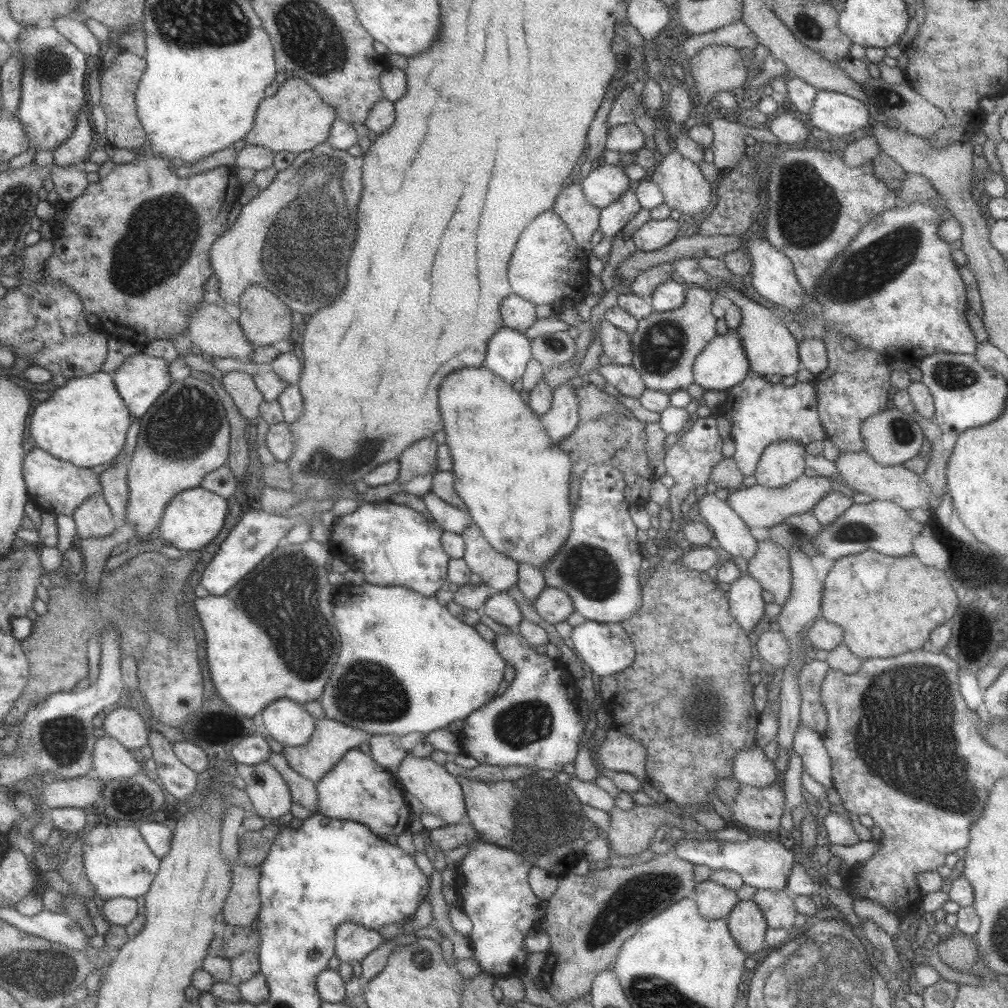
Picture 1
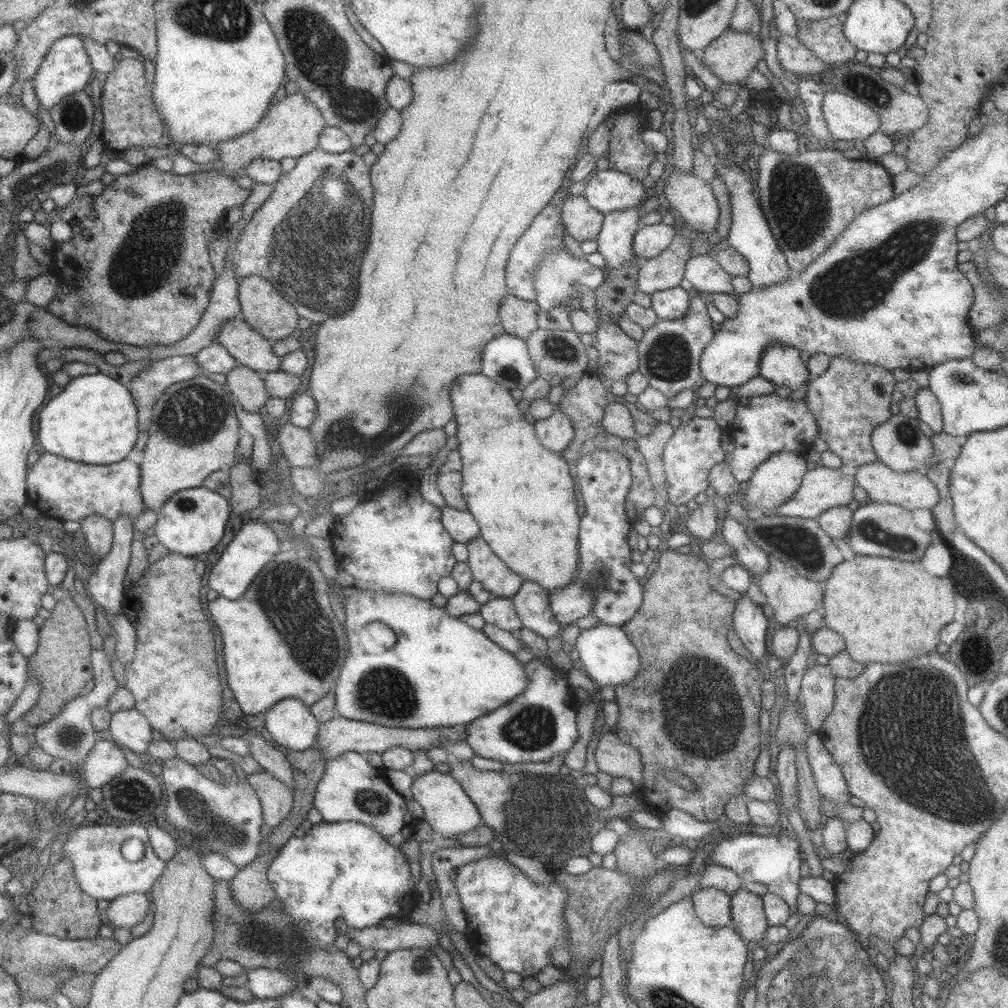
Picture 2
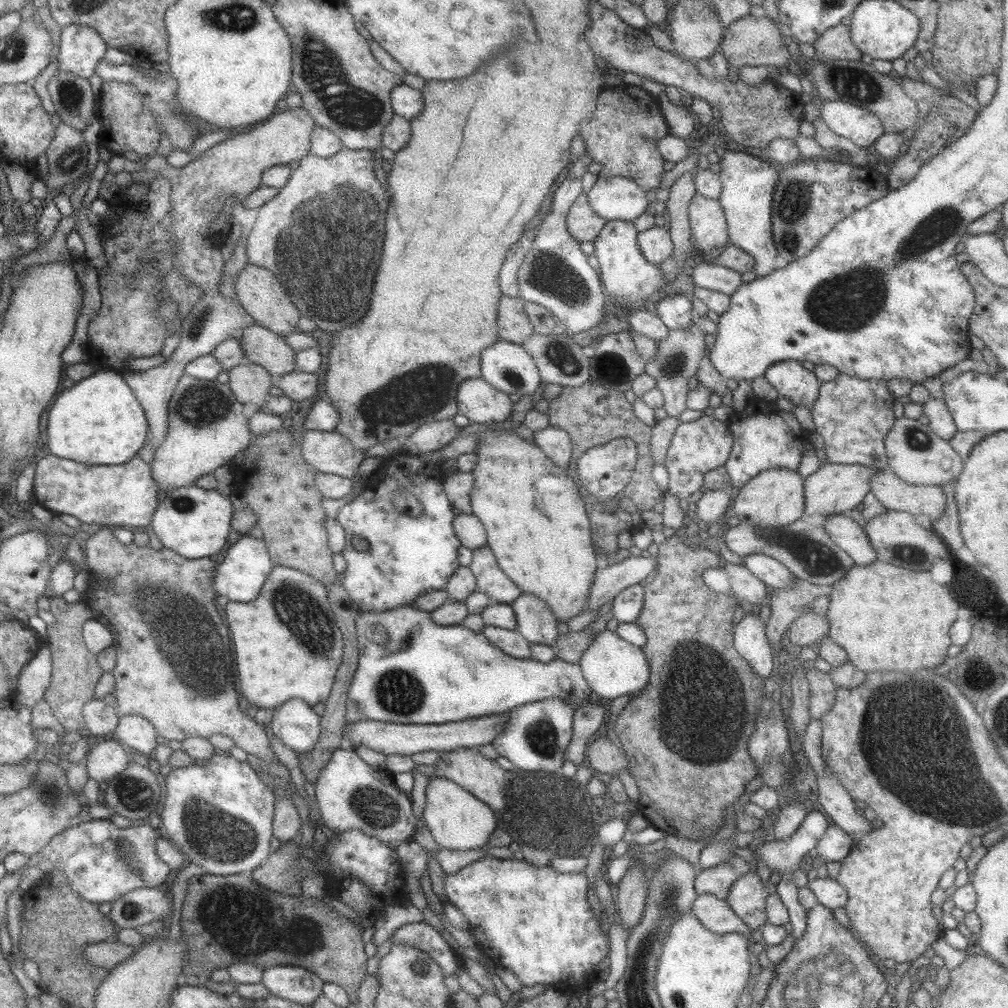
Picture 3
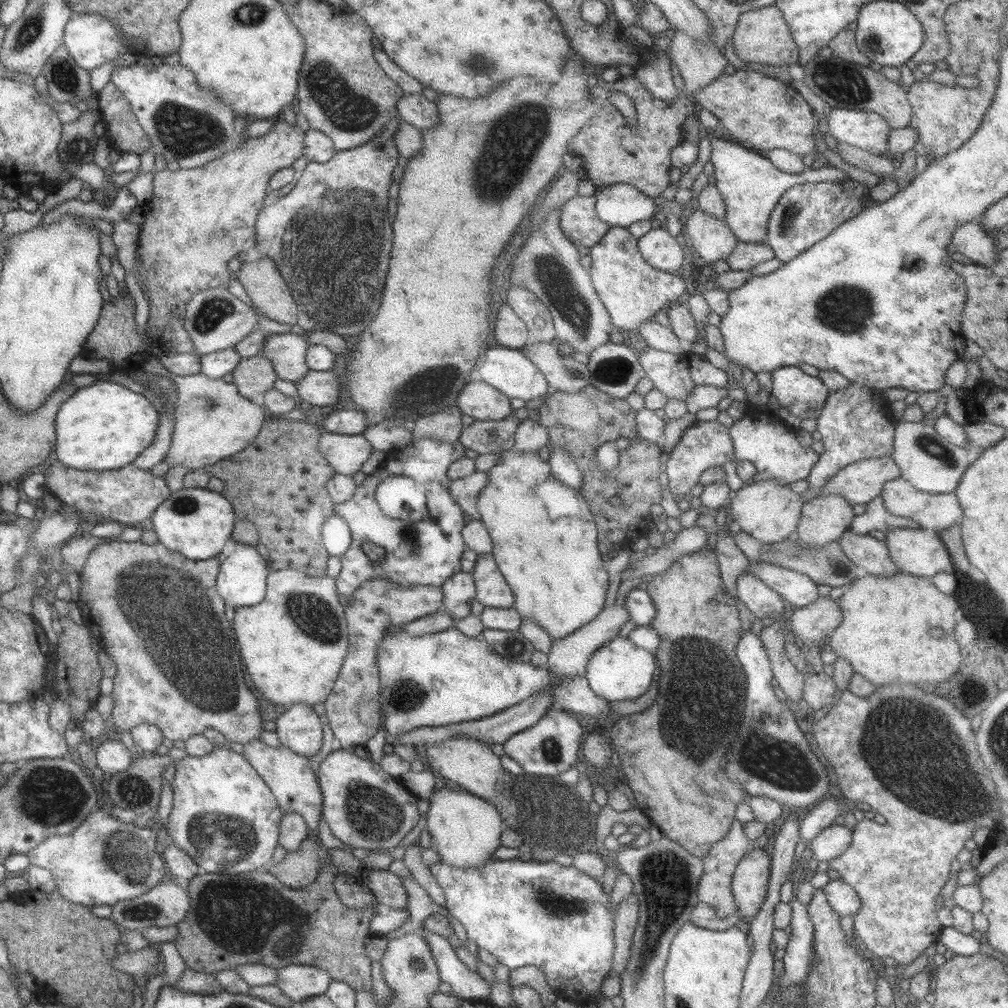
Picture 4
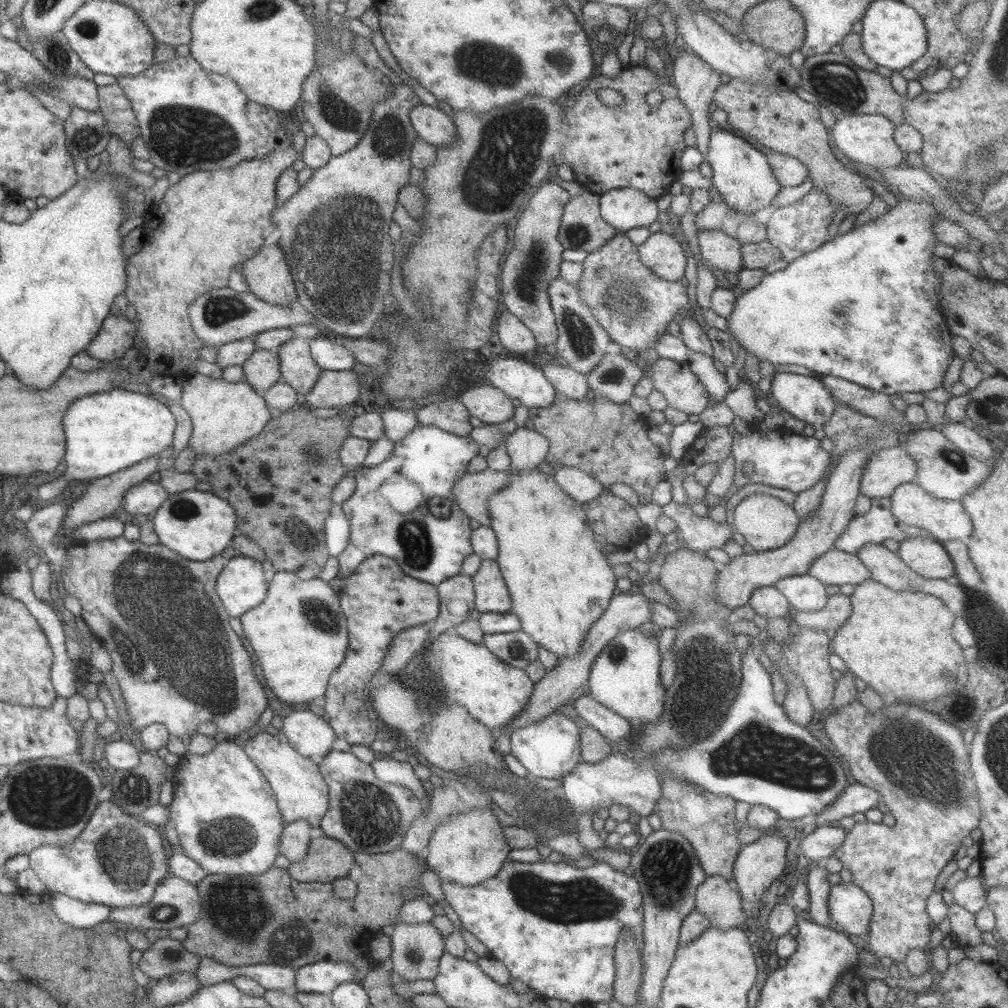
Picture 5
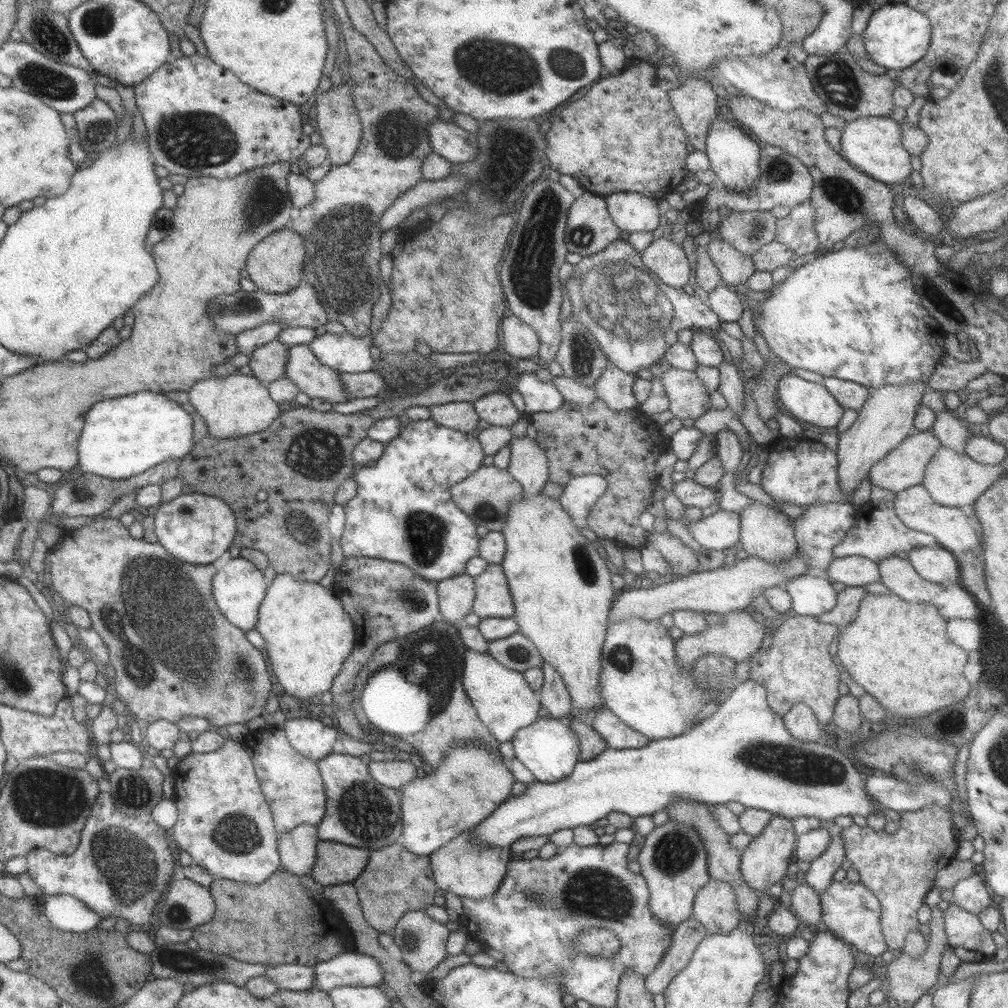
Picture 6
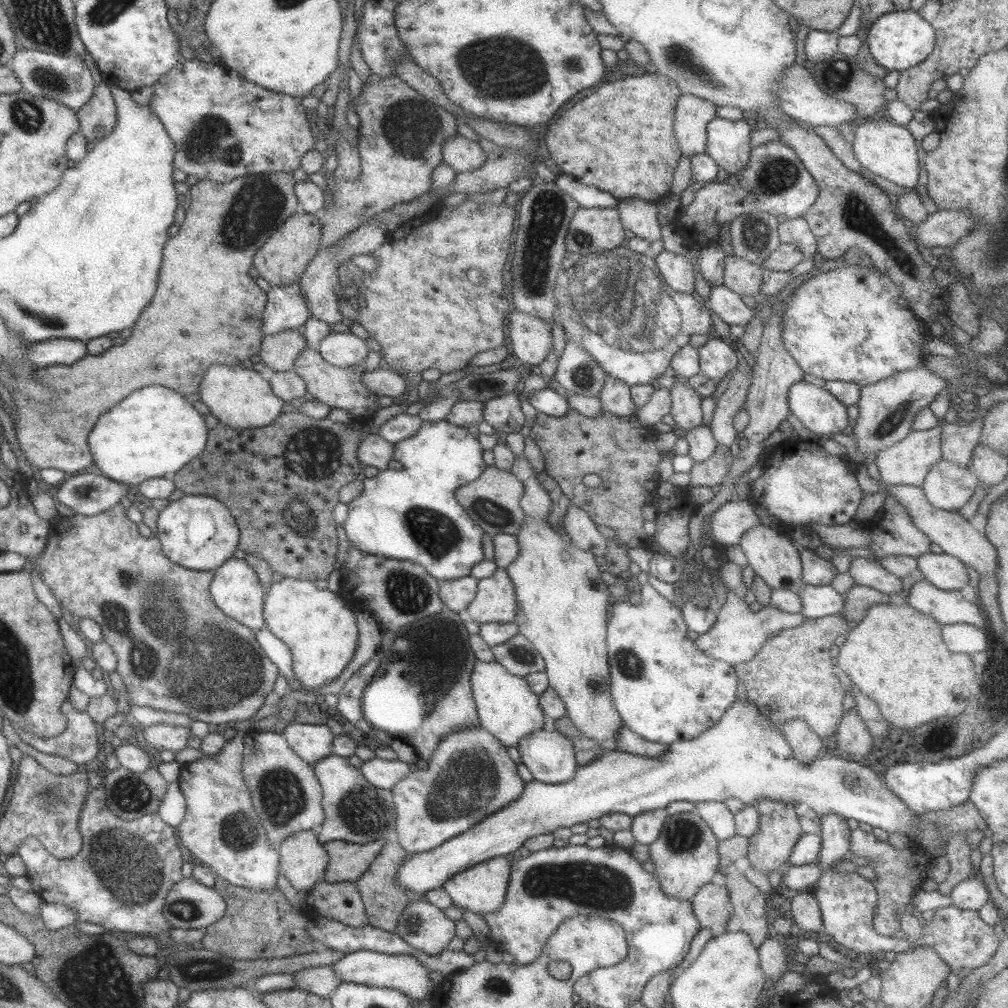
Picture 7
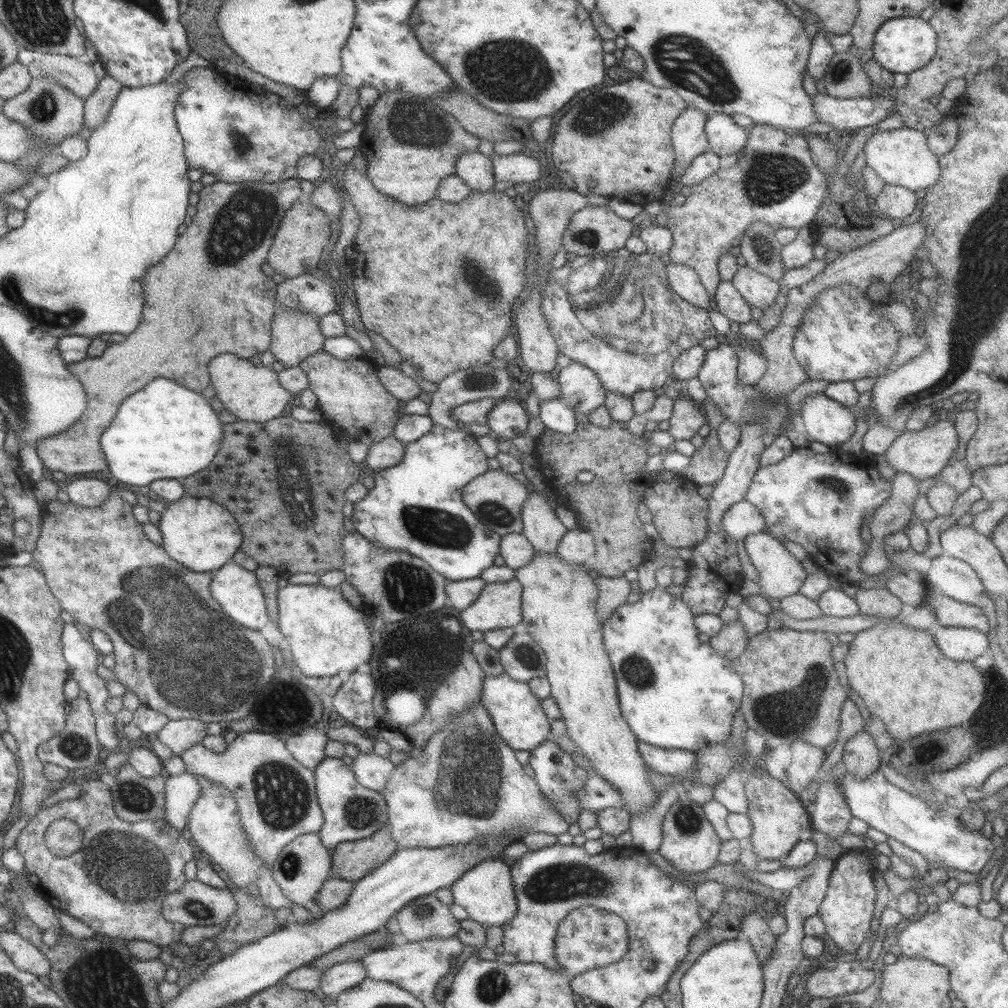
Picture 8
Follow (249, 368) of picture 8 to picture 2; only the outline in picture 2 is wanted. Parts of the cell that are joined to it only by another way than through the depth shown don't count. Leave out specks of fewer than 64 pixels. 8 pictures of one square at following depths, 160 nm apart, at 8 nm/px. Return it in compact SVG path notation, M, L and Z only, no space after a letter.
M205 375L166 388L153 406L148 441L139 464L140 490L146 510L159 512L175 492L202 486L209 474L227 471L234 464L242 433L235 402L228 387Z

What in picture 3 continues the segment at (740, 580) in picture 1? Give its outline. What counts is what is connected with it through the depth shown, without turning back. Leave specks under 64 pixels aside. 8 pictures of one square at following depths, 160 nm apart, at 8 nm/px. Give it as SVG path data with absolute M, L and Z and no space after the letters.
M745 614L735 627L733 643L735 649L750 663L759 677L766 680L773 671L774 651L766 632L765 623L759 615Z

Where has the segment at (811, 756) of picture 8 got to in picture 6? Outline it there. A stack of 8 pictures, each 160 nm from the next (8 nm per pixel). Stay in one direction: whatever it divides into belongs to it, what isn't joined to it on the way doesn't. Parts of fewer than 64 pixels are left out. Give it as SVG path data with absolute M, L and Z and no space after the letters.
M794 703L791 709L783 714L787 729L793 734L794 740L800 742L822 741L819 720L814 711L806 703Z

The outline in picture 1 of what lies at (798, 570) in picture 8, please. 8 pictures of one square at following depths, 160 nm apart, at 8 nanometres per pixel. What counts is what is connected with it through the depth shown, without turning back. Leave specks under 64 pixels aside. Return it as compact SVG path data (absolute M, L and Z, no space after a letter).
M781 440L764 447L755 475L757 484L778 488L806 474L805 445L795 440Z

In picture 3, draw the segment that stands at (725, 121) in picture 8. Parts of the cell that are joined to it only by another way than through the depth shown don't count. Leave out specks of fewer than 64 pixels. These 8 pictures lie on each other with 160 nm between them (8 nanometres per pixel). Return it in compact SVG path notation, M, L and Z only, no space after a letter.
M727 150L719 163L721 195L718 199L725 210L729 242L752 255L756 261L753 272L757 278L762 278L777 270L776 257L779 254L773 239L771 204L773 190L779 177L778 165L734 150Z

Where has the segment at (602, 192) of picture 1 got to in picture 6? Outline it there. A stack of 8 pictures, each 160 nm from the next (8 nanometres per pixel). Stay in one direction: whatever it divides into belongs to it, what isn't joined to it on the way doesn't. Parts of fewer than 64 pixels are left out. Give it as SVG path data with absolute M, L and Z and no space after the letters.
M622 191L605 196L605 201L610 216L625 235L636 231L652 233L663 224L657 199L636 191Z

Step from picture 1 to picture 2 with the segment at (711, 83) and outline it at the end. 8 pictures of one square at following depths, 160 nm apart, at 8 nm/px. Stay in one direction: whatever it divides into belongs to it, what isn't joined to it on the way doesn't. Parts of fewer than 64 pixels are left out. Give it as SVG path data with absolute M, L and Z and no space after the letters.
M728 28L699 53L703 63L726 84L741 83L764 62L760 36Z

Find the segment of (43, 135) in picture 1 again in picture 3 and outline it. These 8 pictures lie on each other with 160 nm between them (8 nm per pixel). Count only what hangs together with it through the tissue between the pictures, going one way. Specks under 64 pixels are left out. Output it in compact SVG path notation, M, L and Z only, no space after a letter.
M72 24L70 26L62 27L61 39L58 44L59 48L56 49L56 57L58 57L58 71L59 72L71 72L76 76L89 79L95 74L95 68L100 63L108 46L105 40L100 38L100 35L89 26L82 26L81 24Z

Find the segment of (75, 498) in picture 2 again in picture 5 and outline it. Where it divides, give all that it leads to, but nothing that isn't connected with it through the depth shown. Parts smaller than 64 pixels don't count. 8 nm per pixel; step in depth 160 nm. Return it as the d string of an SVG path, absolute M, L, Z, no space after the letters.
M144 479L125 492L121 504L128 514L148 515L156 512L169 495L160 482Z

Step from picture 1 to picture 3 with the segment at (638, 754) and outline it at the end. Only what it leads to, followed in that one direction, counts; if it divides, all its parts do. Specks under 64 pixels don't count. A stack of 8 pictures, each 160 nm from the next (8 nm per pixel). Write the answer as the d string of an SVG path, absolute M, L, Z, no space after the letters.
M608 737L593 739L587 751L590 765L596 772L616 776L628 767L625 751Z

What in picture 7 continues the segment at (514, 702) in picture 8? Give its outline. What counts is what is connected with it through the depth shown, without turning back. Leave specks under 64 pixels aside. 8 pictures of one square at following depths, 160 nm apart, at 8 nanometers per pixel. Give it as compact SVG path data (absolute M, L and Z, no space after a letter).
M474 659L471 671L471 689L477 706L481 726L504 744L517 747L520 738L545 726L544 711L539 705L539 695L532 692L525 677L510 674L498 661L484 662Z

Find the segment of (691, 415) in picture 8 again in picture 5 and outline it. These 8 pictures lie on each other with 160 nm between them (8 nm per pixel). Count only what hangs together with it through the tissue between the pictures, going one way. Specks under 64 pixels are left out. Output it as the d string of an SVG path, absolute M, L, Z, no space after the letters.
M659 356L653 361L647 376L674 410L700 416L710 406L709 392L690 370L688 362L681 363Z

